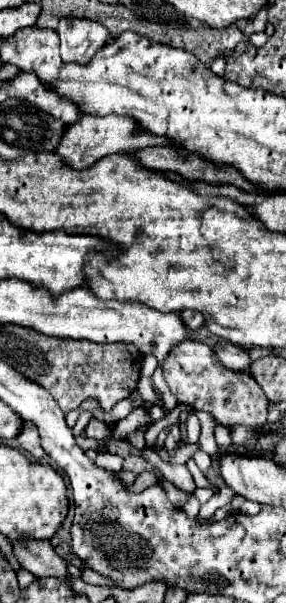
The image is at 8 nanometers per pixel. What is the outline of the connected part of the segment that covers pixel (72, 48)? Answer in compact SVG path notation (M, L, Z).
M63 17L57 27L61 39L61 59L63 63L79 63L85 65L93 59L101 47L105 47L111 39L109 31L93 21Z

